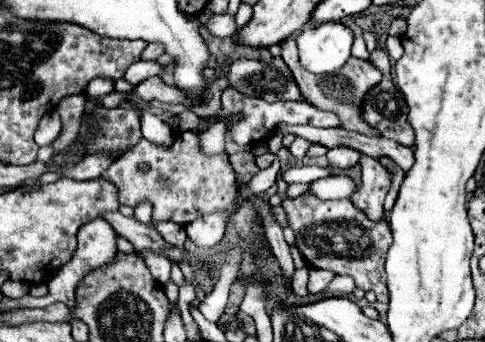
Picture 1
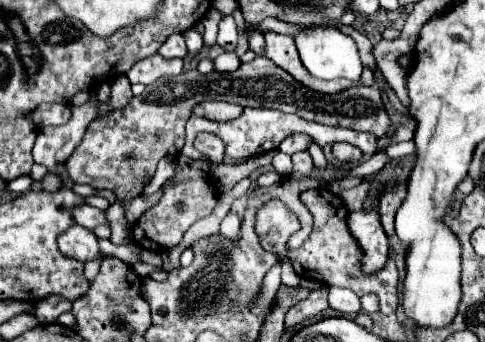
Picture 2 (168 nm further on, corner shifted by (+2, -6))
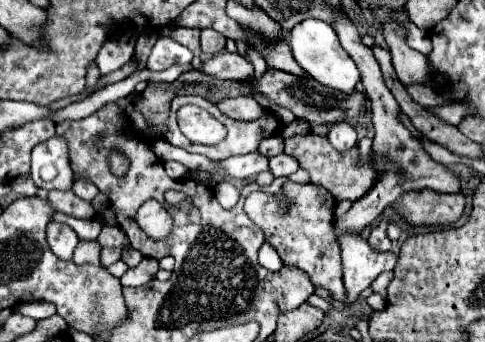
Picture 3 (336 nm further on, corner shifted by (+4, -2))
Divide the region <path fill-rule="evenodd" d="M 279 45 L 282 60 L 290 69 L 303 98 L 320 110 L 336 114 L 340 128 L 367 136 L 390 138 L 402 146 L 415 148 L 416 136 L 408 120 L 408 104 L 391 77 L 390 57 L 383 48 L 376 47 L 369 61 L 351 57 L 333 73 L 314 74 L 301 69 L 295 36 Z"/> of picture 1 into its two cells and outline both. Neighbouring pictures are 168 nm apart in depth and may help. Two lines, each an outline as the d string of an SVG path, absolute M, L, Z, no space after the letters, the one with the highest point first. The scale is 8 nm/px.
M295 36L287 38L279 45L282 60L286 62L305 100L320 108L320 110L336 114L340 119L339 127L344 130L359 132L359 134L367 136L381 137L379 130L370 126L364 119L363 111L364 99L367 99L368 92L382 80L383 74L378 67L374 66L371 61L351 57L339 70L335 70L333 73L314 74L301 69Z
M376 47L376 49L371 52L369 61L380 69L383 77L381 82L376 84L376 86L368 92L367 99L364 99L364 119L370 126L376 127L376 129L379 130L381 137L390 138L392 141L396 141L402 146L410 147L411 149L415 148L416 136L408 120L408 104L406 104L403 94L401 94L400 89L391 77L392 67L390 57L383 48Z

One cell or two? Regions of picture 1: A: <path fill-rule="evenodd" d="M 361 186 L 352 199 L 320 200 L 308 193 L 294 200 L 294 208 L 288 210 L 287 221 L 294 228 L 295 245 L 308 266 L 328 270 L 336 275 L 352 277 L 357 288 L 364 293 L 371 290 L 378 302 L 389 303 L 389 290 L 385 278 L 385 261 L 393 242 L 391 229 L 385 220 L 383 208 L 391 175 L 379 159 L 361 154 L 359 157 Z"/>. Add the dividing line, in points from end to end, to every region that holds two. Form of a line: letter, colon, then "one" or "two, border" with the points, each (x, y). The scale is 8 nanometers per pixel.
A: two, border (351, 199), (354, 204), (372, 219), (378, 220), (383, 217)

